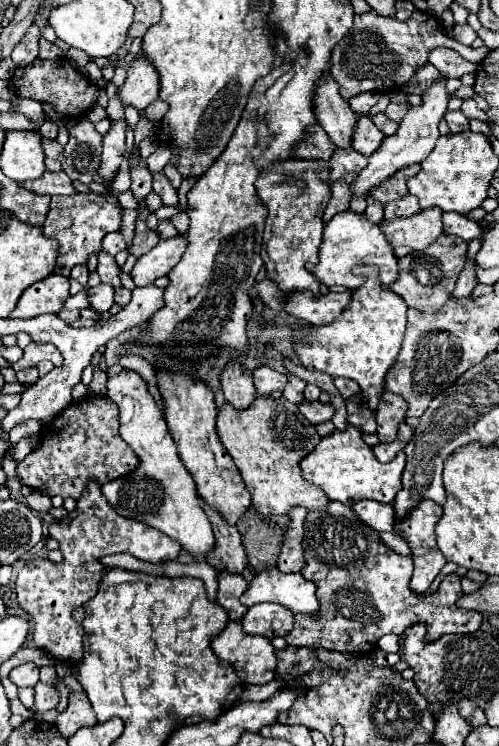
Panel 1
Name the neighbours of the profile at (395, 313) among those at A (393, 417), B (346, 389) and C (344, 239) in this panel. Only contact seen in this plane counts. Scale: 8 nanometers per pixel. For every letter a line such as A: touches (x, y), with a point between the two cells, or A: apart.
A: touches (380, 400)
B: touches (350, 379)
C: touches (380, 280)

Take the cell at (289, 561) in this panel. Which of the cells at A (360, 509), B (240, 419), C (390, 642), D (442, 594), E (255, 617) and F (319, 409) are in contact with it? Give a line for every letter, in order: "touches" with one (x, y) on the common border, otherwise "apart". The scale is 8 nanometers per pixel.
A: apart
B: touches (296, 508)
C: apart
D: touches (302, 542)
E: apart
F: apart

